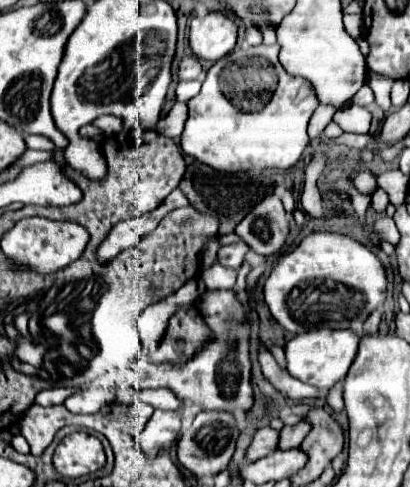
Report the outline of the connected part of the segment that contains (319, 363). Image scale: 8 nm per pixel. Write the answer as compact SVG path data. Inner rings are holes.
M322 329L322 331L308 331L294 335L286 343L286 369L292 377L300 379L302 383L314 385L318 389L332 389L338 381L342 381L356 357L358 351L358 335L350 329L336 331L336 329Z

